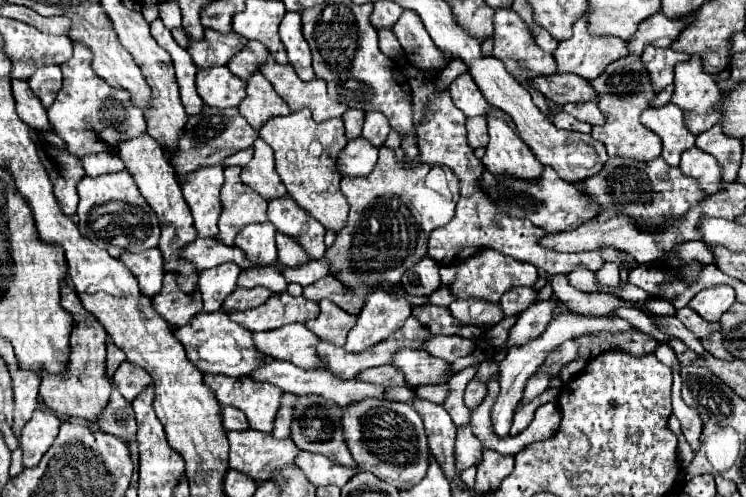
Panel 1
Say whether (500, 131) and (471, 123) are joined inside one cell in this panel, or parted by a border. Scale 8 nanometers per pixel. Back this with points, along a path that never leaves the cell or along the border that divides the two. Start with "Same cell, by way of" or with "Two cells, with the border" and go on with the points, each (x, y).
Two cells, with the border (485, 115), (489, 134), (489, 142), (488, 145), (485, 147)

